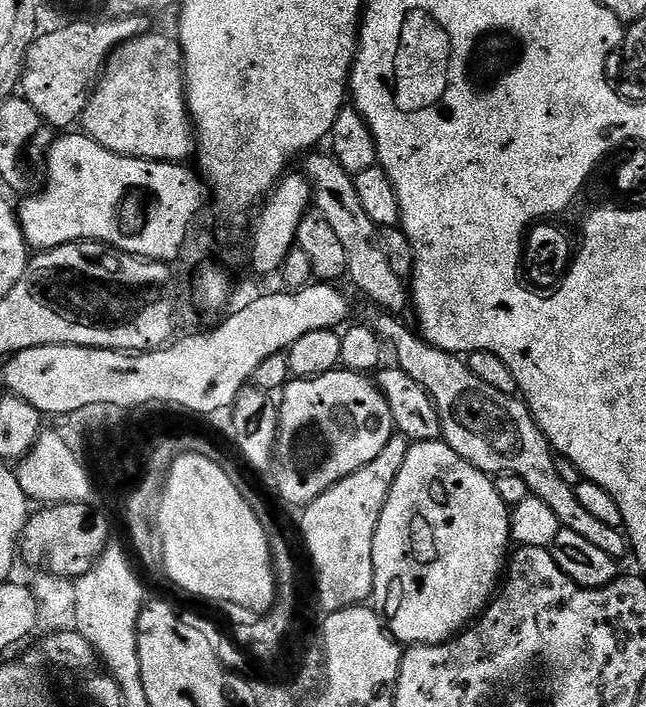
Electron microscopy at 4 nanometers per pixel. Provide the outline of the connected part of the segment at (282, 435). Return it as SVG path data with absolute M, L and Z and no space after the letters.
M337 370L309 380L293 379L284 385L278 400L280 427L274 469L276 488L286 503L312 504L330 486L382 454L394 434L394 425L386 398L368 380L367 375L358 372Z

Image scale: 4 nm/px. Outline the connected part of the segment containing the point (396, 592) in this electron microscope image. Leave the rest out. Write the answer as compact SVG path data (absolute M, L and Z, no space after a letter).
M443 439L413 443L406 462L402 462L402 470L398 470L398 478L394 478L382 518L378 518L372 551L372 596L396 596L392 600L392 621L389 619L386 624L392 639L404 646L443 644L463 632L493 599L506 572L511 540L510 508L498 498L489 473L466 462Z

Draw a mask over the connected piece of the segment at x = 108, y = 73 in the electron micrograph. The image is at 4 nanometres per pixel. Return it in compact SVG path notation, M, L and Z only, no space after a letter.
M149 30L119 48L113 48L96 87L89 95L82 117L82 128L87 136L94 138L94 142L123 156L133 156L139 160L187 161L187 156L189 159L194 152L194 125L192 117L188 115L184 51L180 48L179 39L175 35L163 36L160 32Z

